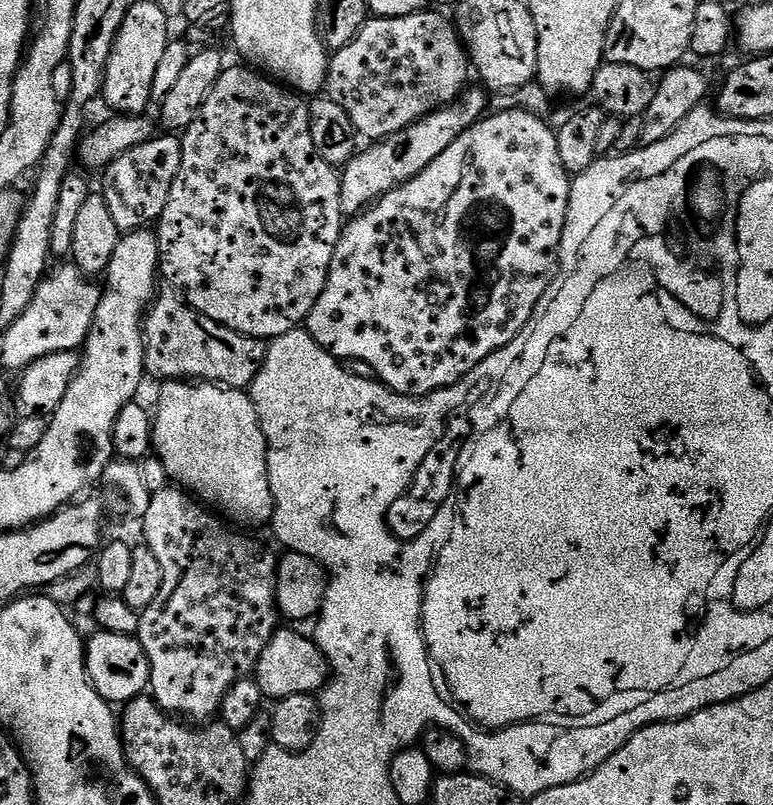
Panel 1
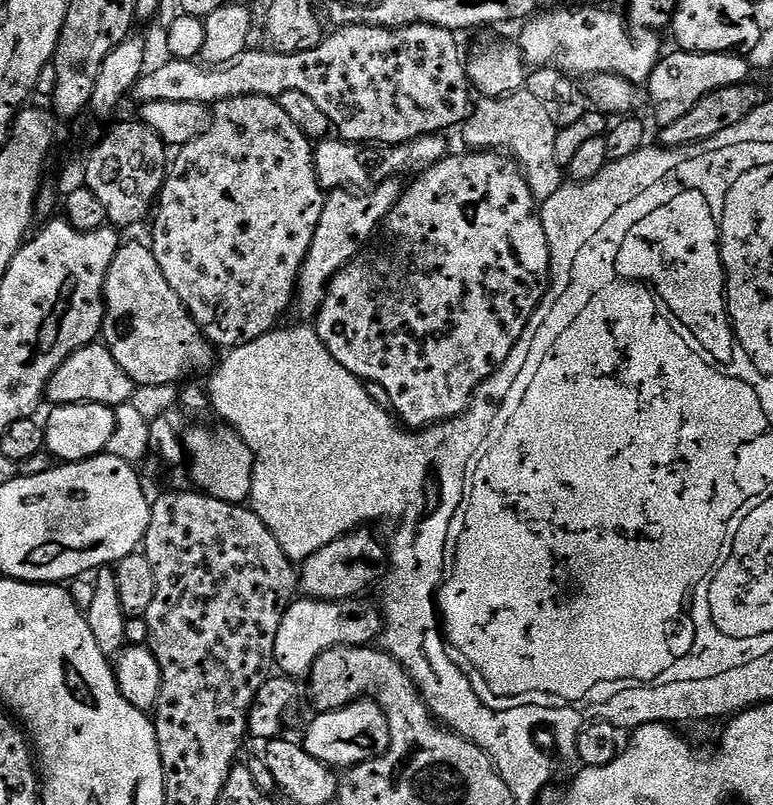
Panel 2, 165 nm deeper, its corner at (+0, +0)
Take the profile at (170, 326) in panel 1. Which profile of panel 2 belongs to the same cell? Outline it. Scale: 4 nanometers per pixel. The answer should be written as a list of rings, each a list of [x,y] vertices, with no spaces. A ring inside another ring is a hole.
[[[136,240],[130,241],[129,244],[128,241],[121,243],[106,274],[103,301],[103,343],[110,350],[114,362],[118,362],[118,366],[122,366],[122,370],[126,370],[126,374],[141,389],[164,388],[167,384],[178,383],[179,380],[187,381],[191,372],[208,374],[215,369],[218,363],[217,349],[204,337],[203,328],[189,314],[182,298],[174,294],[174,286],[166,282],[166,274],[162,274],[162,266],[158,266],[158,258],[154,258],[147,243],[139,244]]]

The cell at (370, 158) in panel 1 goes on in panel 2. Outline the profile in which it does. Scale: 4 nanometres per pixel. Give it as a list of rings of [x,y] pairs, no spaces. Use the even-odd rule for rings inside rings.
[[[399,179],[384,180],[367,190],[332,190],[325,195],[322,218],[314,230],[310,250],[304,259],[300,277],[296,283],[295,307],[300,307],[304,318],[315,317],[328,293],[328,283],[346,265],[365,251],[368,239],[377,235],[378,229],[387,220],[390,210],[400,200],[402,184]]]

